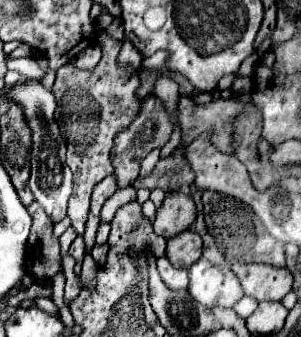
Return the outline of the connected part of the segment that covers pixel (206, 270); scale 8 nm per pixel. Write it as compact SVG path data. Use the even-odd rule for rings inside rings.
M201 258L189 268L189 294L207 308L233 308L243 296L243 288L229 268Z

